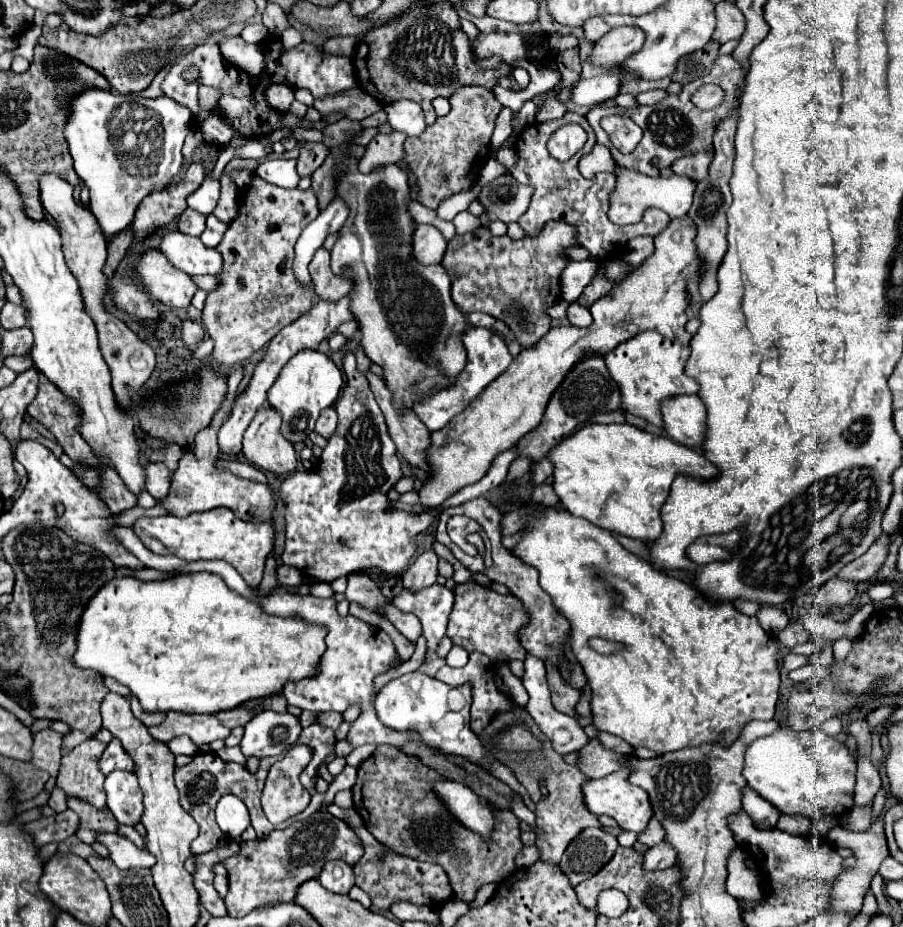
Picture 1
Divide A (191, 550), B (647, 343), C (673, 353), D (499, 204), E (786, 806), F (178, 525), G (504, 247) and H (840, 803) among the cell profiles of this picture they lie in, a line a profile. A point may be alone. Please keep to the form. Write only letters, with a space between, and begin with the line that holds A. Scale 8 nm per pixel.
A F
B C
D
E H
G

